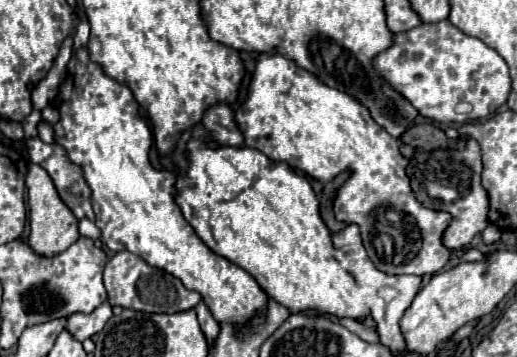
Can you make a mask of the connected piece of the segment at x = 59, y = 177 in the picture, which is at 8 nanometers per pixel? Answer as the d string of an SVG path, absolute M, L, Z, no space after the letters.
M39 137L25 143L29 149L29 159L49 173L61 201L73 211L73 215L77 219L95 221L89 185L85 183L81 167L69 163L69 155L65 155L65 149L59 143L47 145Z

